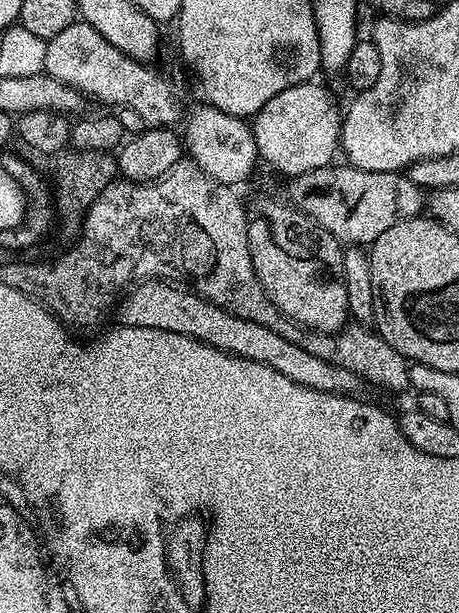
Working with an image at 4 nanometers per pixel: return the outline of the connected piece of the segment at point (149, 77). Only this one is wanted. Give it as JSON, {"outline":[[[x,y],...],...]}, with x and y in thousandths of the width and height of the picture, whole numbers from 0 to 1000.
{"outline":[[[176,34],[148,41],[139,54],[122,54],[100,73],[98,121],[157,139],[181,157],[196,160],[198,155],[222,168],[251,168],[257,178],[296,178],[329,207],[370,207],[388,192],[388,199],[399,192],[401,179],[388,170],[377,139],[340,111],[261,86],[261,80],[218,60],[200,41]]]}

